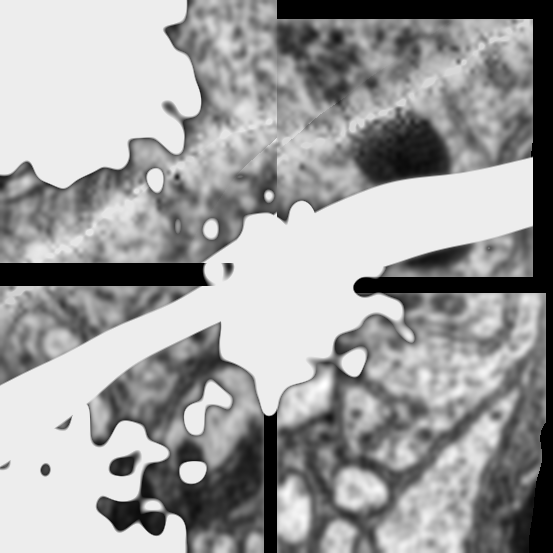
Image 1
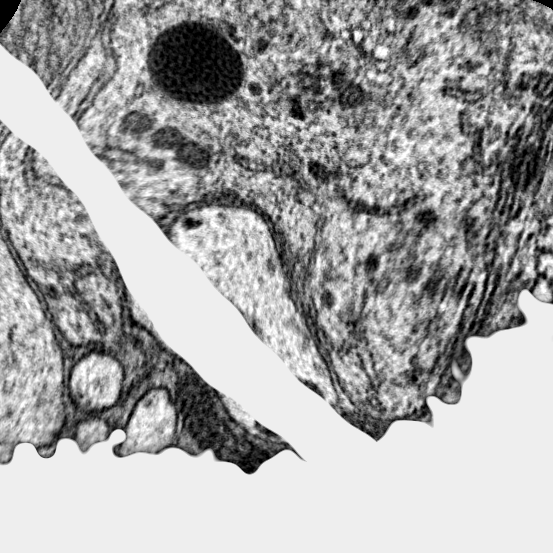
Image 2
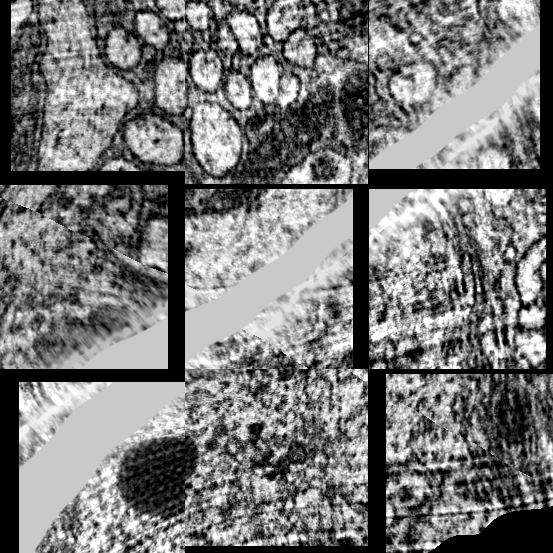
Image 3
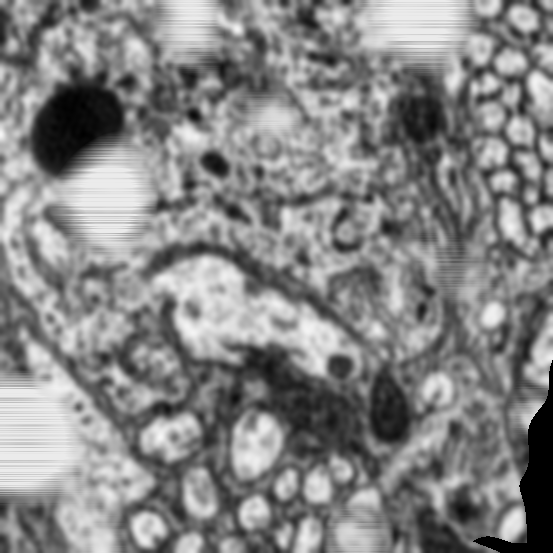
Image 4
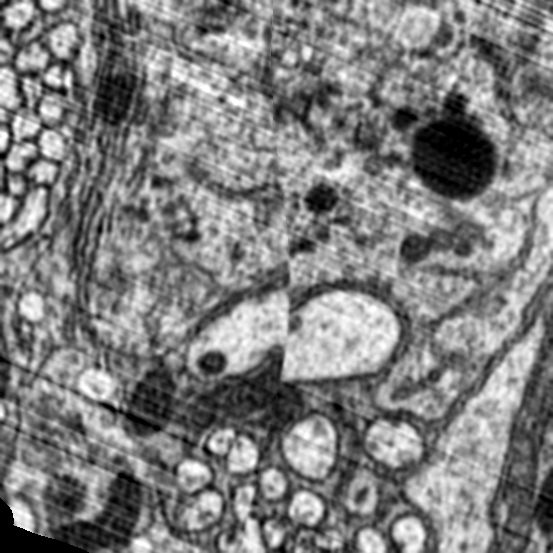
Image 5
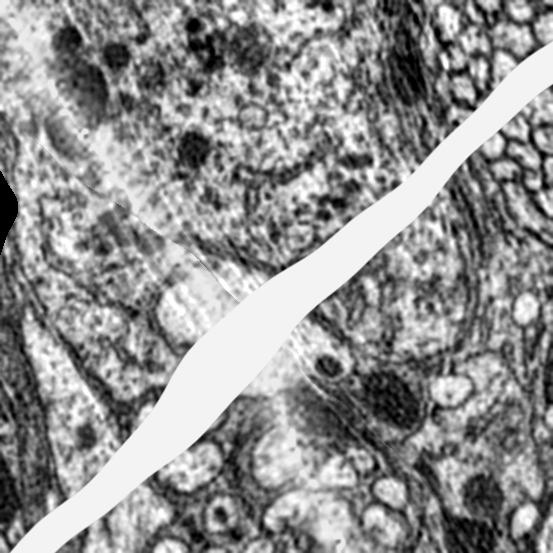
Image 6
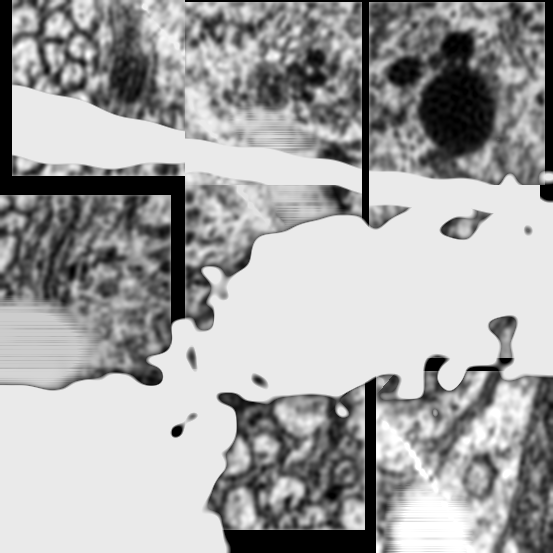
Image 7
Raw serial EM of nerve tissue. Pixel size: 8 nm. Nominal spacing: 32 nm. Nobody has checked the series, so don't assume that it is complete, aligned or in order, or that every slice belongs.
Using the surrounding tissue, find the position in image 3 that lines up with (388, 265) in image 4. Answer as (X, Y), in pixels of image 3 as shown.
(417, 276)

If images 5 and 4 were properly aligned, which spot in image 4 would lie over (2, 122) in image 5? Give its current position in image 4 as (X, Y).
(544, 129)

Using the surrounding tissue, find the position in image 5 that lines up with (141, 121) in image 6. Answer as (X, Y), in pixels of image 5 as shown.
(378, 175)

